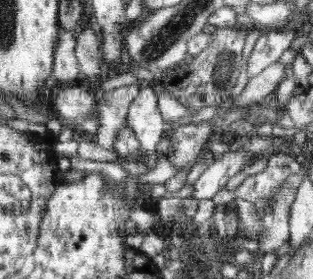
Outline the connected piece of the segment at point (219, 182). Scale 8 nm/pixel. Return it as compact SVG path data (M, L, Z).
M234 150L224 154L220 160L214 160L195 181L193 197L198 201L212 199L228 184L232 176L256 161L248 160L252 155L251 152L239 154Z

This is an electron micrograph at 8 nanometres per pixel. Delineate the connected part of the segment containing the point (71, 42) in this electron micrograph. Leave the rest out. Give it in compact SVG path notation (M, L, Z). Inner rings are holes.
M61 31L55 42L53 54L53 74L61 86L73 86L80 80L80 67L75 48L75 34Z

